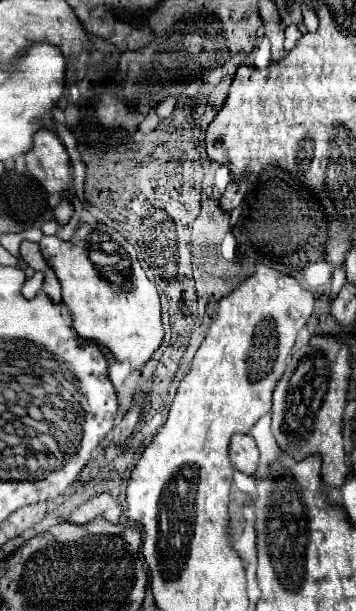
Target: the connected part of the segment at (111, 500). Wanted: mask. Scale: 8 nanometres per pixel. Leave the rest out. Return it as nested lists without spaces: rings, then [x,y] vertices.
[[[98,494],[98,496],[94,496],[94,498],[90,498],[88,502],[84,502],[78,510],[74,510],[74,512],[70,514],[68,522],[82,526],[82,524],[88,524],[88,522],[92,522],[94,518],[102,516],[104,520],[108,520],[108,522],[112,522],[112,524],[118,524],[120,514],[122,514],[120,502],[118,502],[114,496],[110,496],[110,494]]]

